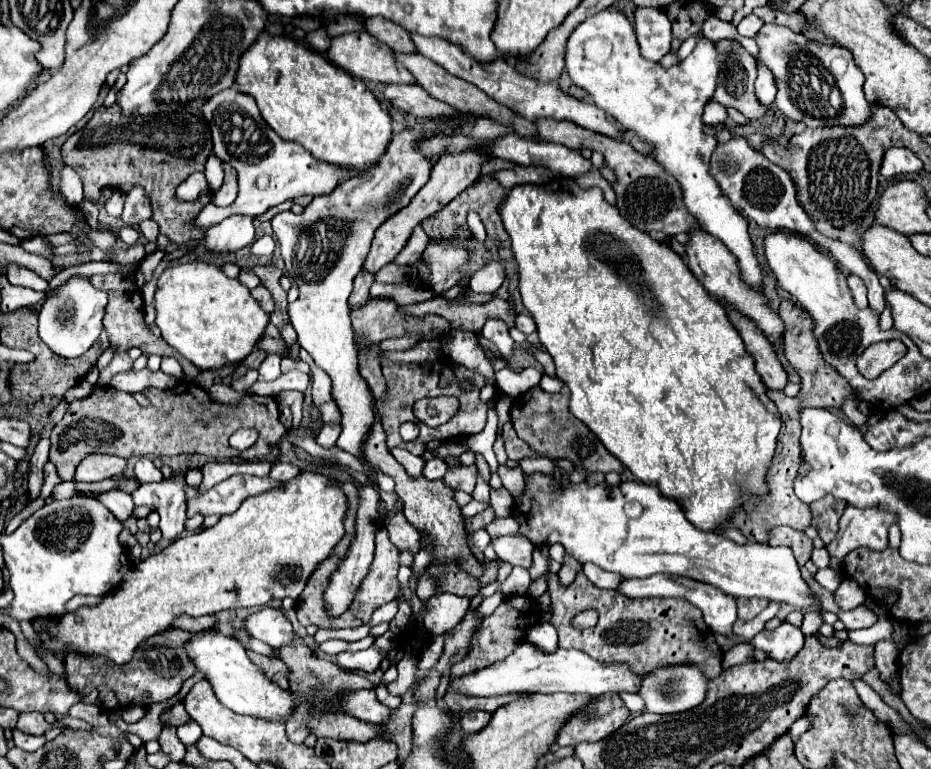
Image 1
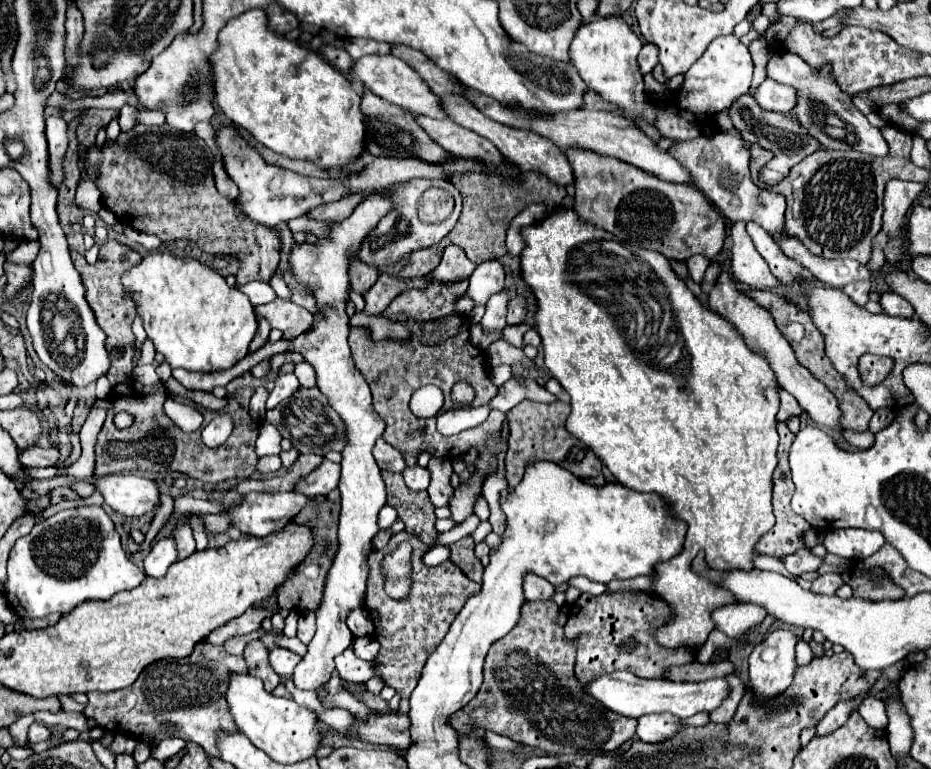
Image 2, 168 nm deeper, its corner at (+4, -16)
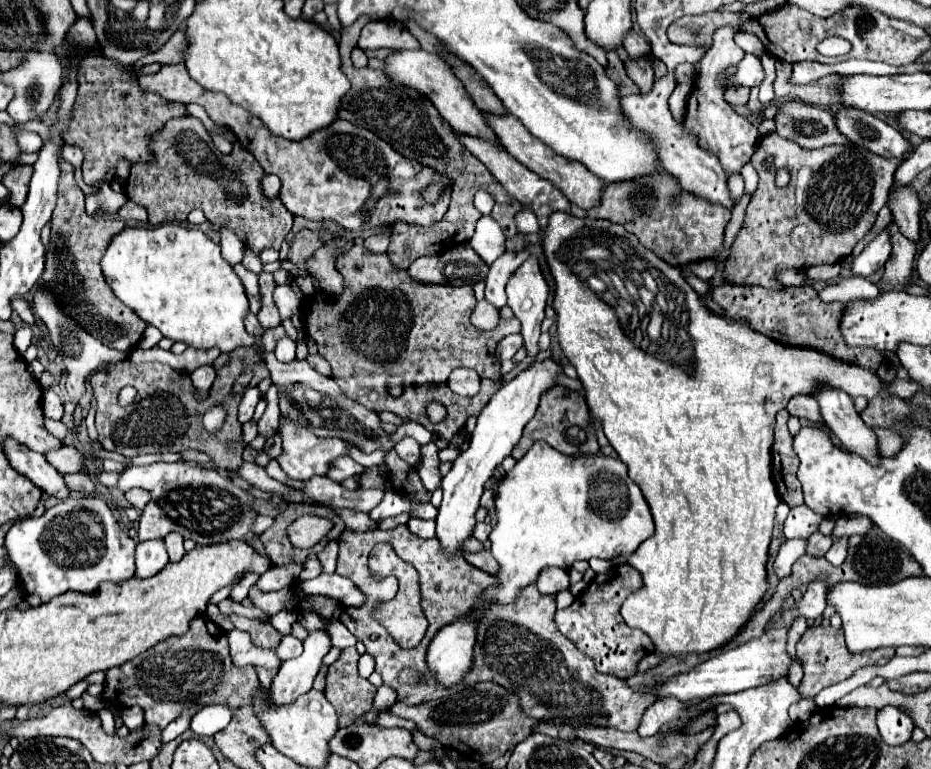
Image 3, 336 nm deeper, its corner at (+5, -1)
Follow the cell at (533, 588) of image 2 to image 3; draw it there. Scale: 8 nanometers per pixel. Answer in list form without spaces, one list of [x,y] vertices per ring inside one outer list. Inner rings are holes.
[[[547,567],[539,573],[537,577],[537,587],[541,593],[545,595],[555,595],[561,589],[569,587],[569,573],[565,569],[555,569],[555,567]]]

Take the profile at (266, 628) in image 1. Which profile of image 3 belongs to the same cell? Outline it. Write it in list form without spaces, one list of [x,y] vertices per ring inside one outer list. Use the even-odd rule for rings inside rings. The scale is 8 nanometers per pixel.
[[[285,635],[285,637],[281,639],[279,647],[277,647],[277,655],[279,655],[279,659],[287,661],[287,659],[293,659],[293,657],[299,657],[301,649],[303,649],[303,645],[301,645],[301,641],[299,641],[297,637]]]

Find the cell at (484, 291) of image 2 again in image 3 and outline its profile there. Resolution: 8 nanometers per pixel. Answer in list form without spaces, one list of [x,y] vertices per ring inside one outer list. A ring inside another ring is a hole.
[[[481,217],[469,245],[483,259],[483,263],[491,265],[505,253],[505,235],[491,217]]]

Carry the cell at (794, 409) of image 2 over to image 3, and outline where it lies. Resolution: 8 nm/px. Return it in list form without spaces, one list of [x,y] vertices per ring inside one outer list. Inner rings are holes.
[[[799,393],[799,395],[791,397],[789,405],[787,405],[787,411],[795,417],[805,417],[805,419],[809,419],[813,423],[819,423],[819,425],[823,423],[823,419],[819,417],[819,407],[815,405],[815,399],[811,395]]]

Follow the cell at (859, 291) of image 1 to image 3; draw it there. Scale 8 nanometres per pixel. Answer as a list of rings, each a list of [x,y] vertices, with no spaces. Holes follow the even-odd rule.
[[[883,231],[883,233],[879,233],[875,237],[875,241],[871,241],[867,245],[867,249],[863,249],[861,255],[853,257],[851,271],[853,271],[853,275],[869,277],[869,275],[873,275],[875,271],[879,271],[885,265],[889,255],[891,255],[891,243],[889,243],[887,231]]]

